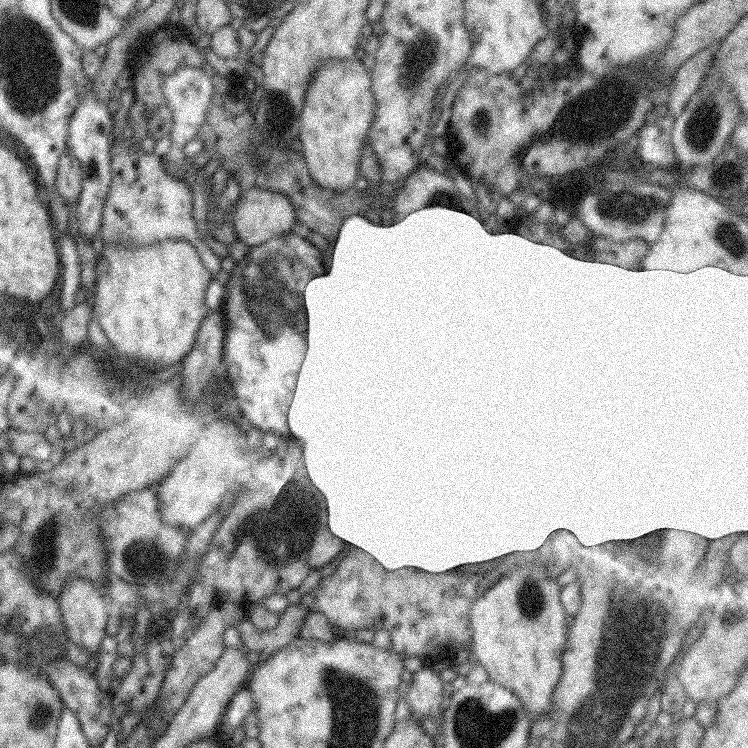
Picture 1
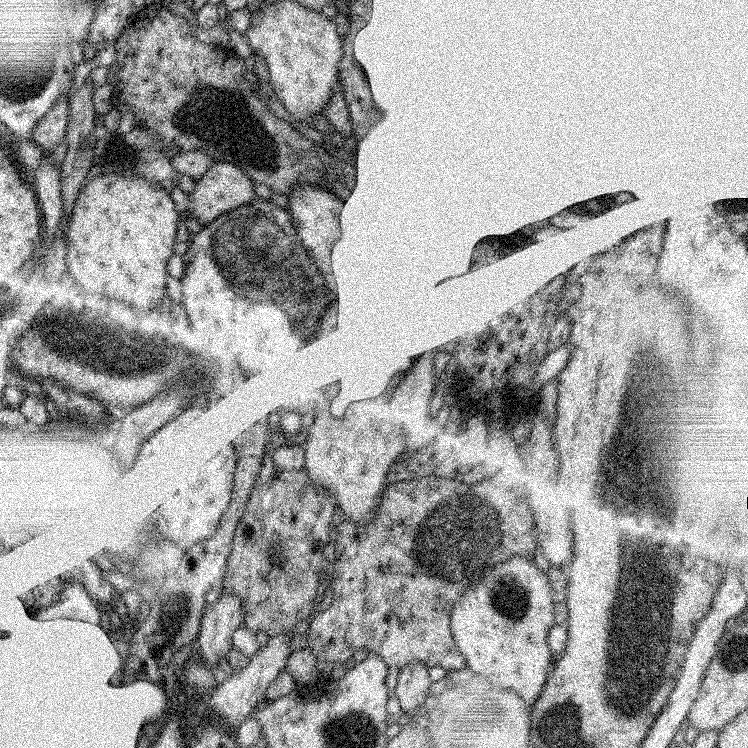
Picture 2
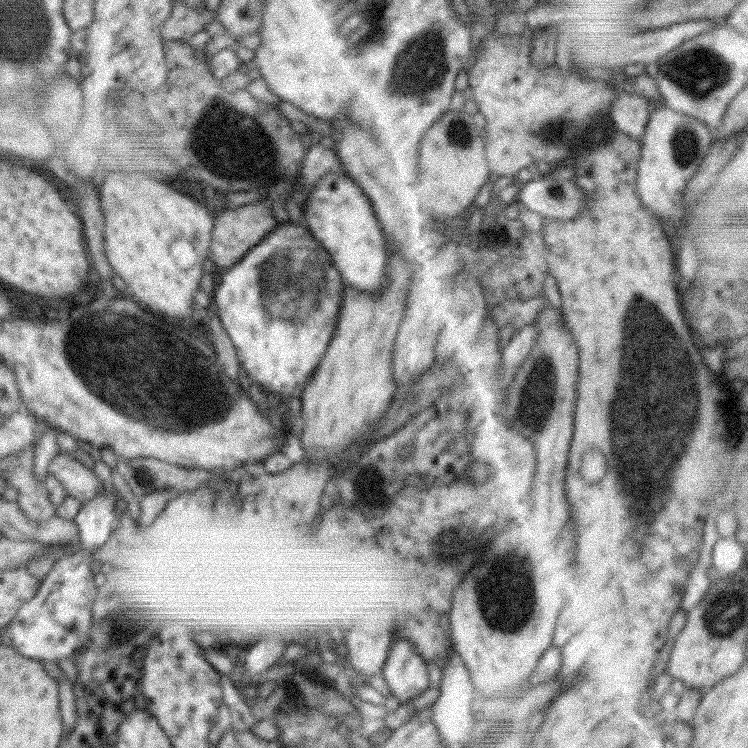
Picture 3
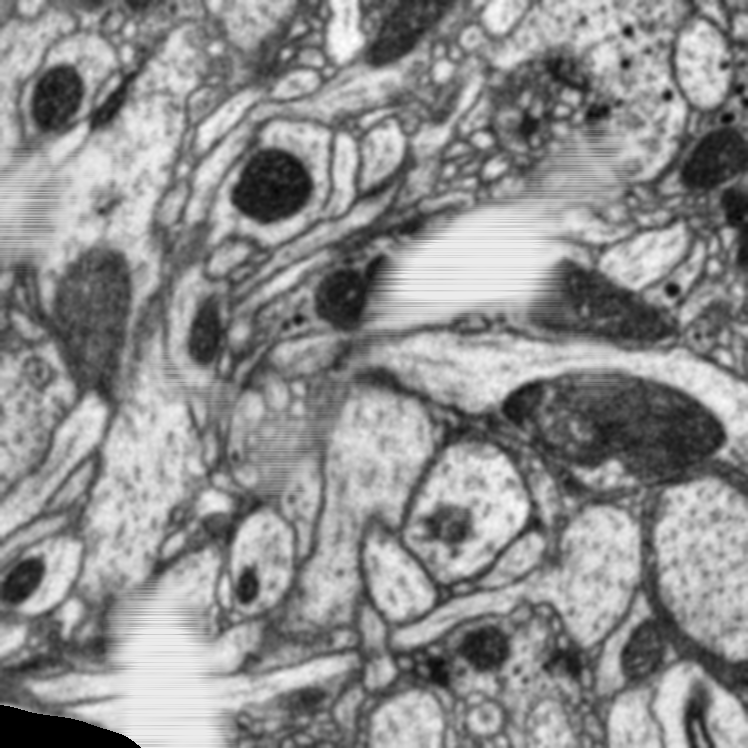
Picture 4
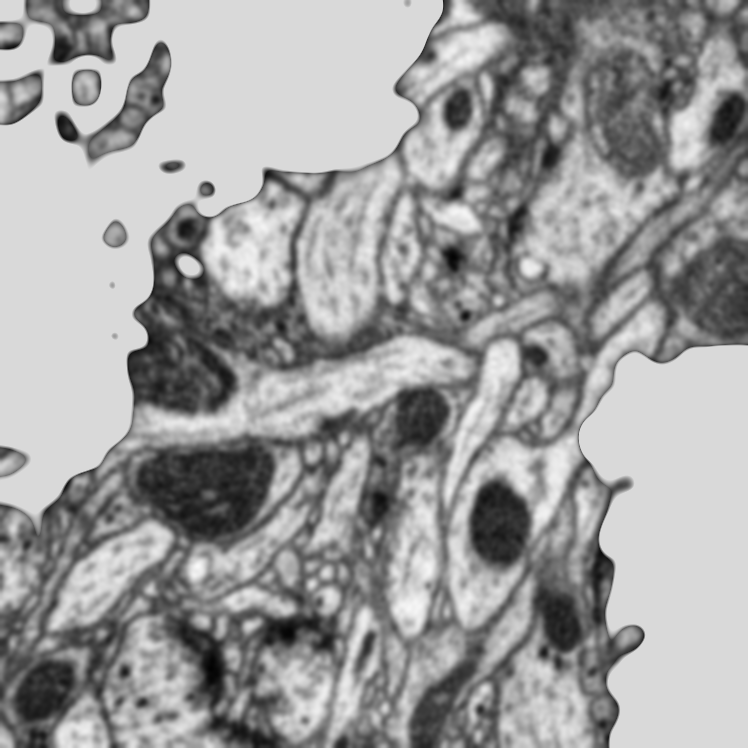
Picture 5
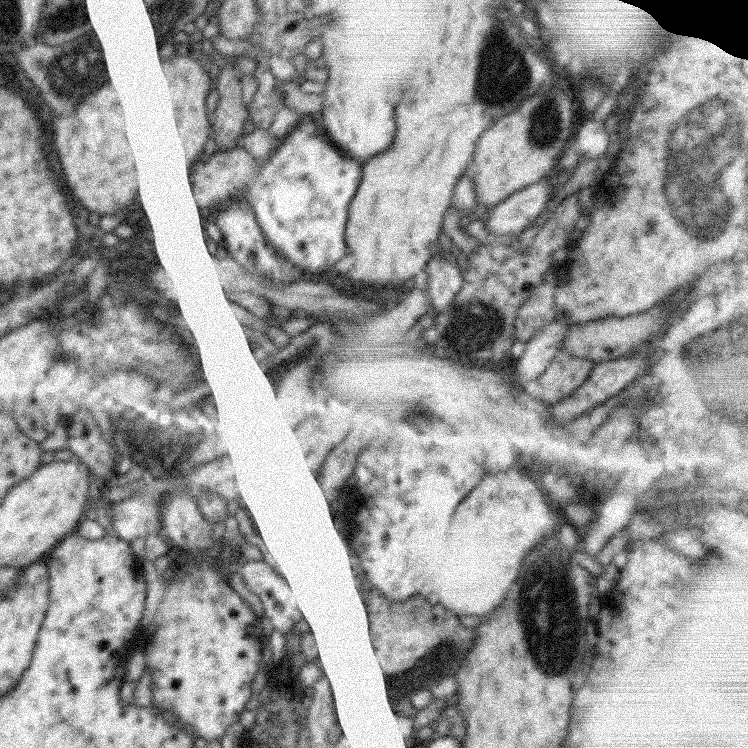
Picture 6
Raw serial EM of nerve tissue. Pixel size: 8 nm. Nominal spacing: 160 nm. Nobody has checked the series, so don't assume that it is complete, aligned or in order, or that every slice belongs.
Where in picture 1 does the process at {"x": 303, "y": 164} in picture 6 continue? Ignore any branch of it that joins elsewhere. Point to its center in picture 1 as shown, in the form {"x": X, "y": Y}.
{"x": 287, "y": 347}

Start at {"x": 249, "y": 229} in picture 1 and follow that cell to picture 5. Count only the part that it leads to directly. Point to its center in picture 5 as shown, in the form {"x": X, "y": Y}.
{"x": 185, "y": 222}

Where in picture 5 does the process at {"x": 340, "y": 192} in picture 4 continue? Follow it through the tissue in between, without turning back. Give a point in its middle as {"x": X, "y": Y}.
{"x": 502, "y": 367}

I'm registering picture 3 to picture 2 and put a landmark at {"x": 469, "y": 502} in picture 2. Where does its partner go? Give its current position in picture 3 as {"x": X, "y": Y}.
{"x": 463, "y": 509}

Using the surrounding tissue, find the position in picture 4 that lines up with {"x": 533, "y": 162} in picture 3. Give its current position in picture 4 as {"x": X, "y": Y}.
{"x": 190, "y": 543}

